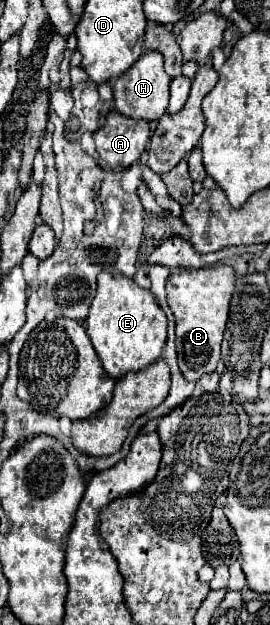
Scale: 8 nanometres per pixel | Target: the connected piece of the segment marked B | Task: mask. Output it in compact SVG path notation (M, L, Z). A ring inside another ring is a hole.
M216 264L210 268L174 268L166 282L168 292L168 306L176 318L176 350L178 350L178 364L182 374L190 380L200 380L204 374L210 374L216 370L216 364L220 360L220 342L224 336L224 328L228 322L228 310L230 300L236 286L236 272L232 266Z

